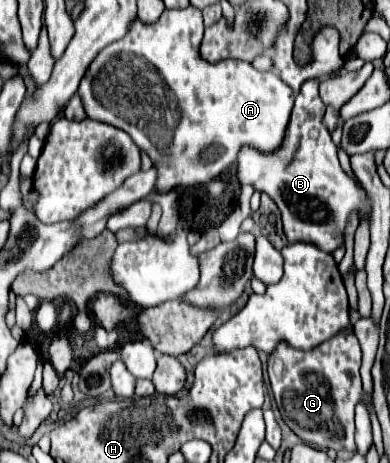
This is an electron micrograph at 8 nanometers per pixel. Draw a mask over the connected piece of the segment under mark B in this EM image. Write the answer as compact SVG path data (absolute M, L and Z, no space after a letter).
M316 79L304 83L296 95L284 149L276 155L260 155L258 151L246 147L240 151L238 159L238 179L242 185L250 183L256 191L264 191L276 201L282 213L284 233L290 243L294 239L306 239L322 251L334 253L344 245L344 231L352 211L356 211L360 219L370 221L370 201L364 187L346 175L338 163L336 145L322 121L324 109L326 107L318 95Z

